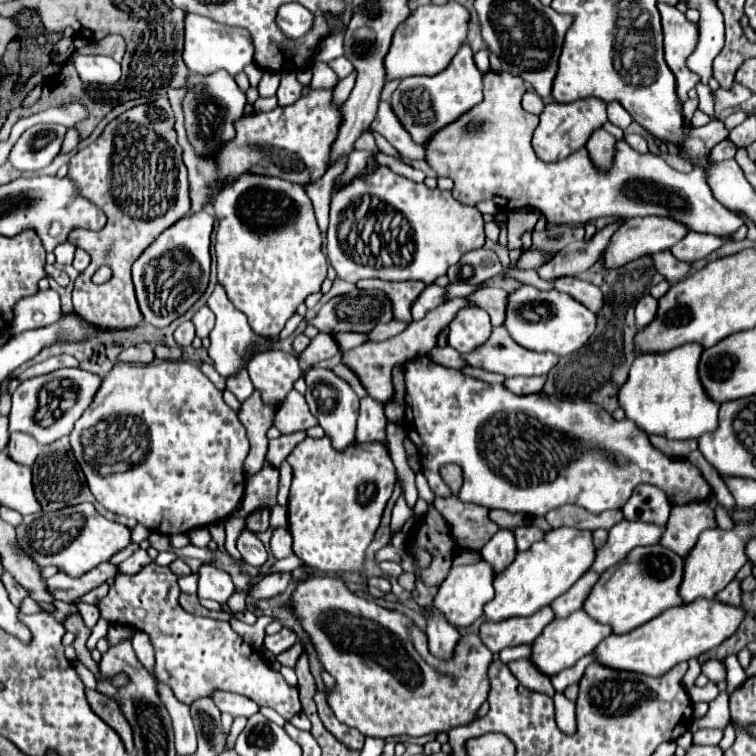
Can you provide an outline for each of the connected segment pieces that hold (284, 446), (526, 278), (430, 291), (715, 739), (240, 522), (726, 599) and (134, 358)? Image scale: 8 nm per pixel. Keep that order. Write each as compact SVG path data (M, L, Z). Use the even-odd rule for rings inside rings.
M304 430L278 436L276 440L272 440L272 442L268 444L266 460L278 468L278 466L280 466L280 462L284 462L284 460L286 460L286 456L290 454L290 450L292 450L298 442L302 442L304 438L306 438L306 432L304 432Z
M510 269L506 276L517 280L521 284L530 284L536 288L540 288L540 290L550 290L552 288L552 282L542 280L536 270L518 271Z
M428 284L424 294L420 294L420 300L416 300L416 306L412 306L412 314L414 314L412 318L414 320L424 318L428 310L442 304L442 298L444 298L444 288L436 286L436 284Z
M704 728L704 730L698 730L694 734L694 744L696 746L704 746L704 744L718 744L722 740L722 730L710 730L710 728Z
M228 518L226 522L226 550L234 560L240 560L240 552L236 550L236 540L246 526L243 518Z
M732 580L724 590L716 594L716 600L730 606L740 606L740 580Z
M148 342L130 346L118 356L118 362L132 362L132 364L150 364L152 360L154 360L154 348Z

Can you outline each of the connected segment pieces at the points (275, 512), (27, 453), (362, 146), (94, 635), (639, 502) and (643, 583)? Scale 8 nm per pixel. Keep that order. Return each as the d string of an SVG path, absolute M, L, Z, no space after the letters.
M276 504L276 506L272 508L270 524L272 524L272 528L286 526L286 524L288 524L288 508L286 508L286 506L280 506L280 504Z
M10 434L10 442L6 450L14 462L24 466L34 466L40 446L34 442L34 438L28 438L28 434Z
M364 132L364 134L356 140L356 146L354 146L354 148L356 148L356 150L366 150L366 152L372 152L372 154L378 152L378 146L376 146L374 136L372 136L370 132Z
M100 618L96 625L92 628L92 632L86 647L91 652L96 648L96 644L100 638L107 634L110 624L103 618Z
M650 484L636 486L634 494L622 508L626 520L640 520L646 524L656 524L656 526L666 526L670 510L672 508L666 494L660 488Z
M660 544L638 546L628 554L628 558L600 574L582 608L596 622L608 624L614 634L626 634L660 616L664 610L682 604L678 596L682 566L684 560Z

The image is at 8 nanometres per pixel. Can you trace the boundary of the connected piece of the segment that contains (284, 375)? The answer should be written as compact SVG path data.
M280 348L256 352L248 362L248 374L268 404L280 404L294 380L302 376L296 356Z

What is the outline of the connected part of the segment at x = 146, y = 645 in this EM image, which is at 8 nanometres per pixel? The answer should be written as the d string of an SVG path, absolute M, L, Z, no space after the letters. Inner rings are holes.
M138 630L138 642L132 642L138 660L142 662L142 666L154 676L154 646L150 642L150 636Z

